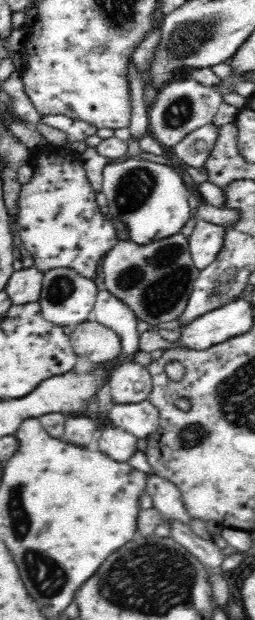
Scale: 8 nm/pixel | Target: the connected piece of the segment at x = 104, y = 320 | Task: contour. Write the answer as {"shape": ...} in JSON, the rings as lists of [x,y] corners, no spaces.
{"shape":[[[107,289],[97,293],[91,314],[91,319],[110,328],[120,337],[122,349],[120,356],[114,360],[101,363],[99,366],[100,369],[105,370],[105,375],[103,382],[97,388],[99,403],[95,416],[104,418],[106,415],[105,405],[112,399],[111,387],[109,386],[110,374],[118,366],[129,361],[129,358],[140,350],[140,334],[138,334],[138,318],[135,313]]]}

